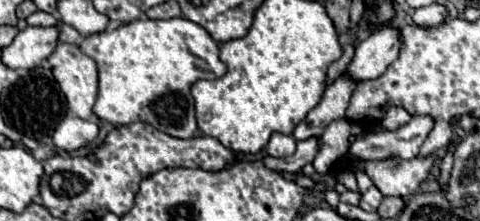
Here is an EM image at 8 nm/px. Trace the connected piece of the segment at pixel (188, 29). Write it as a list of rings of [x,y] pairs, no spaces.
[[[175,17],[167,21],[137,19],[113,31],[89,35],[79,47],[85,55],[95,59],[99,69],[99,95],[93,107],[99,120],[109,121],[113,125],[143,121],[155,127],[157,131],[163,131],[171,137],[181,137],[181,139],[191,139],[199,131],[195,123],[195,107],[193,107],[189,87],[199,79],[217,79],[227,73],[225,63],[219,59],[219,45],[201,25],[185,17]]]

